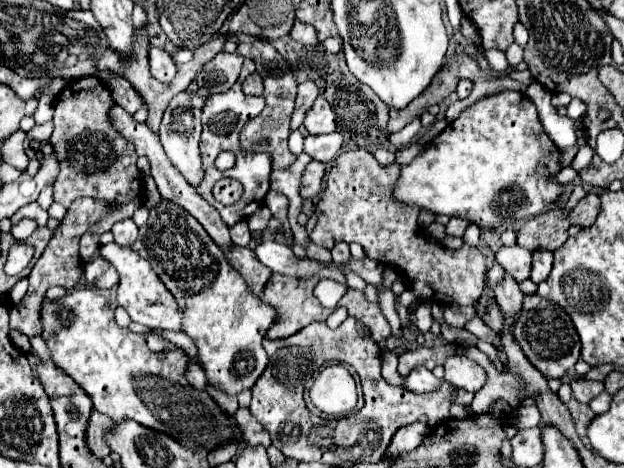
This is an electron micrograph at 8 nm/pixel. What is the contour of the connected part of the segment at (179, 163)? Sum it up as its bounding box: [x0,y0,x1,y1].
[158,90,202,186]

